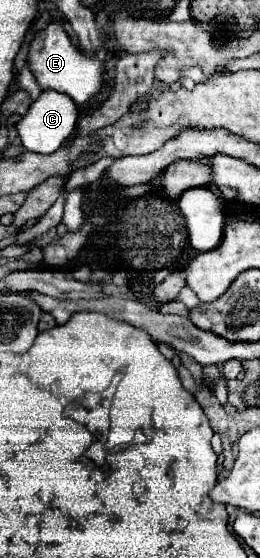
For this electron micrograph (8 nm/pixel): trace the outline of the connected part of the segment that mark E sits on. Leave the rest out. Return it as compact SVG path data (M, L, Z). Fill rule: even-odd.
M56 22L48 24L46 30L38 32L36 38L30 44L28 52L28 66L32 68L38 84L42 90L58 90L68 94L76 104L88 102L94 94L102 90L104 80L104 62L100 62L96 56L86 56L82 50L74 48L64 28Z

